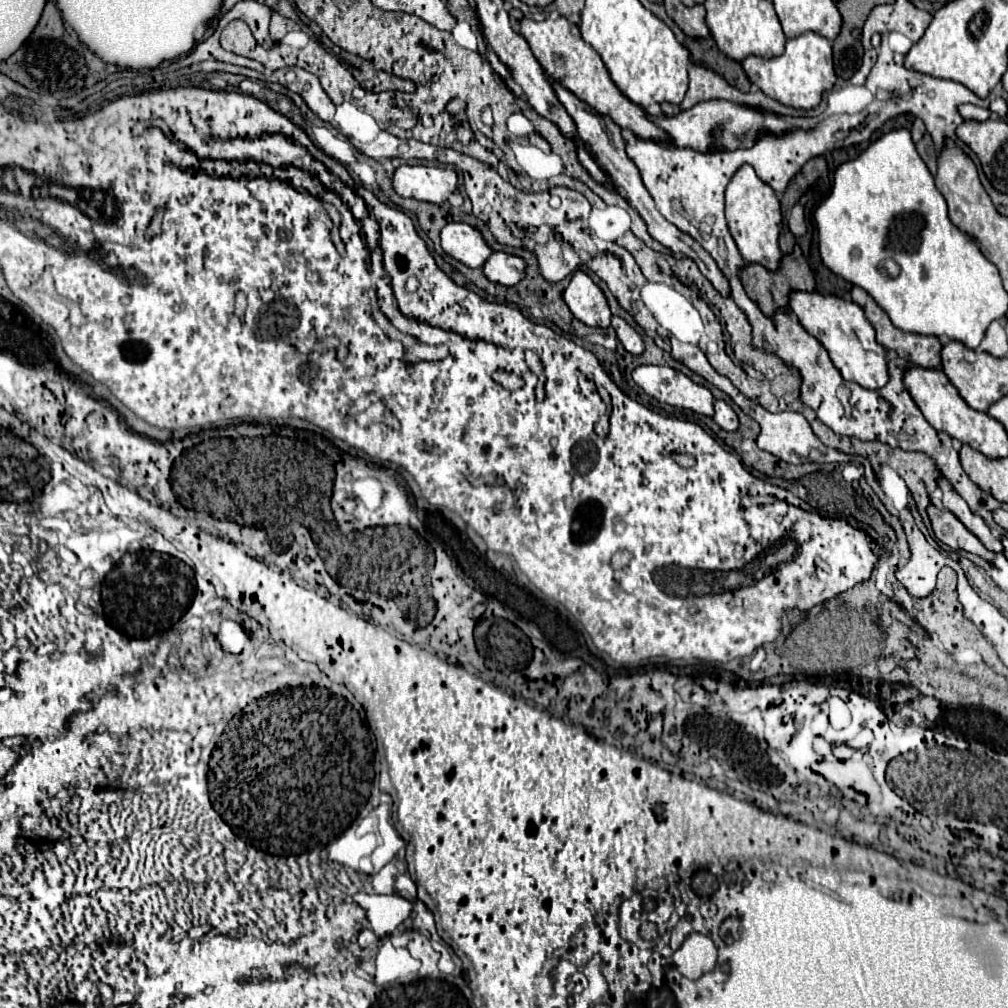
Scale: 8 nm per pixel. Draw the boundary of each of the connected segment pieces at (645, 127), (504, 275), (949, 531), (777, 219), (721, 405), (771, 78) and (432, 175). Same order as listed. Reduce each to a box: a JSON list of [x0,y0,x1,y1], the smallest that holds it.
[[521,16,669,140],[483,252,525,286],[927,504,995,562],[725,166,783,272],[713,400,739,432],[743,32,837,110],[393,164,457,204]]

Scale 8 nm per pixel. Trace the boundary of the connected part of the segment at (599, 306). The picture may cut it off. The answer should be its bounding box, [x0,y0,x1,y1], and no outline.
[563,272,611,328]

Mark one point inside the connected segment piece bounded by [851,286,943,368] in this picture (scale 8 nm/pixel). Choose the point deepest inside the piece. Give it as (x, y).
(924, 351)

